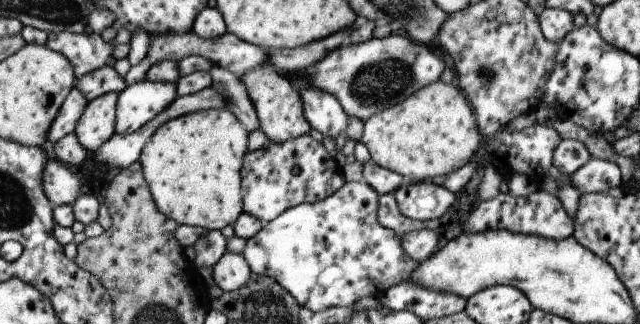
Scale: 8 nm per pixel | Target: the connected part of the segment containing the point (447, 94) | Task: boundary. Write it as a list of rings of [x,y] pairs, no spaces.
[[[437,81],[368,117],[363,122],[358,141],[365,145],[373,163],[405,179],[422,180],[446,176],[465,165],[481,147],[484,137],[479,133],[474,113],[464,94],[452,84]]]

